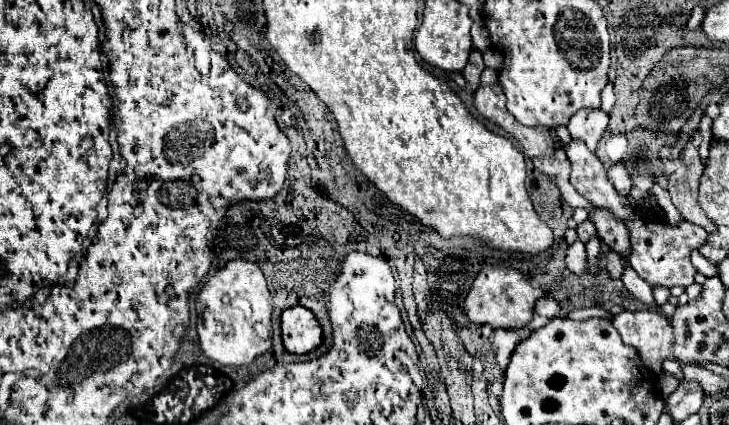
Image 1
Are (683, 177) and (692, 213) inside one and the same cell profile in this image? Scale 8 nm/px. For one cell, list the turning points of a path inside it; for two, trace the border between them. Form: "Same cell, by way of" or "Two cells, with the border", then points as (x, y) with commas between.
Same cell, by way of (688, 195)

